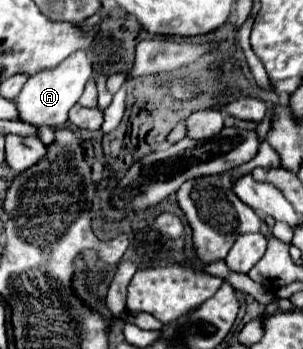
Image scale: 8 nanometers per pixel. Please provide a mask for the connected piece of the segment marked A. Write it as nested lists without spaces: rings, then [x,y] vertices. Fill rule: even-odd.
[[[91,51],[71,53],[71,57],[67,57],[67,61],[61,61],[55,69],[35,73],[35,77],[29,77],[29,81],[25,83],[23,91],[17,97],[21,119],[27,121],[29,125],[49,125],[49,127],[65,125],[69,109],[79,101],[91,73],[93,73]]]

